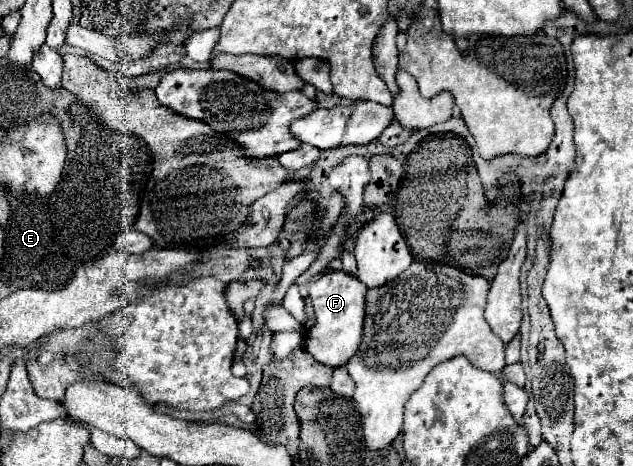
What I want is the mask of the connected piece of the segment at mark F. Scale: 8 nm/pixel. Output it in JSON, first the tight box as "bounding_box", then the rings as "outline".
{"bounding_box":[303,272,367,368],"outline":[[[325,272],[311,282],[309,296],[315,308],[315,324],[303,336],[303,348],[321,364],[339,368],[349,362],[361,344],[361,330],[365,320],[365,292],[367,286],[345,272]]]}

